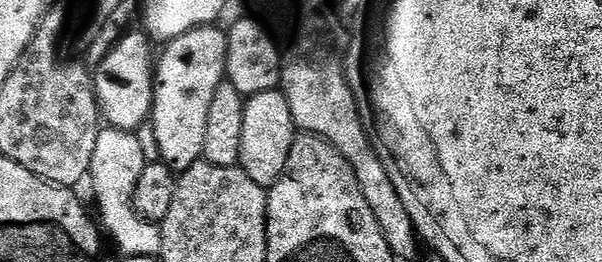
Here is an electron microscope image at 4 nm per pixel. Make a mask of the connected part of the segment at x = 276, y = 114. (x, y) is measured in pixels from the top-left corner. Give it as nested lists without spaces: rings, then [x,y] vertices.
[[[280,90],[256,94],[247,99],[238,162],[248,178],[252,178],[252,182],[256,182],[261,188],[270,189],[280,178],[280,174],[284,174],[284,166],[288,166],[288,154],[292,154],[295,139],[292,110],[288,110],[288,98],[284,98]]]

